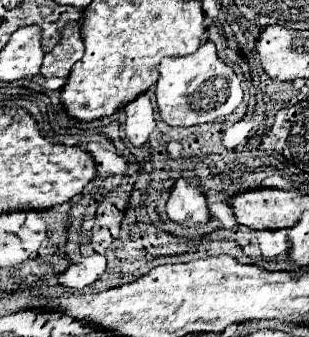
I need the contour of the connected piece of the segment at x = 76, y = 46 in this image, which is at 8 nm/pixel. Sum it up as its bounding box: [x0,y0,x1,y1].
[42,20,84,76]

